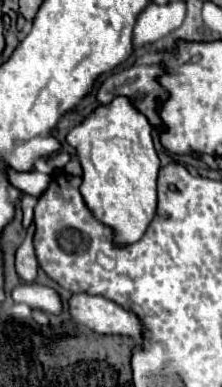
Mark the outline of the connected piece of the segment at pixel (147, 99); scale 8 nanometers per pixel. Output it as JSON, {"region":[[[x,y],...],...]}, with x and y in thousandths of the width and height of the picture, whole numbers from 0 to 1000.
{"region":[[[608,171],[500,191],[437,233],[437,258],[482,269],[509,248],[572,248],[626,289],[644,289],[698,331],[725,331],[707,300],[707,258],[743,258],[752,238],[707,217],[707,196],[734,186],[725,171]]]}

